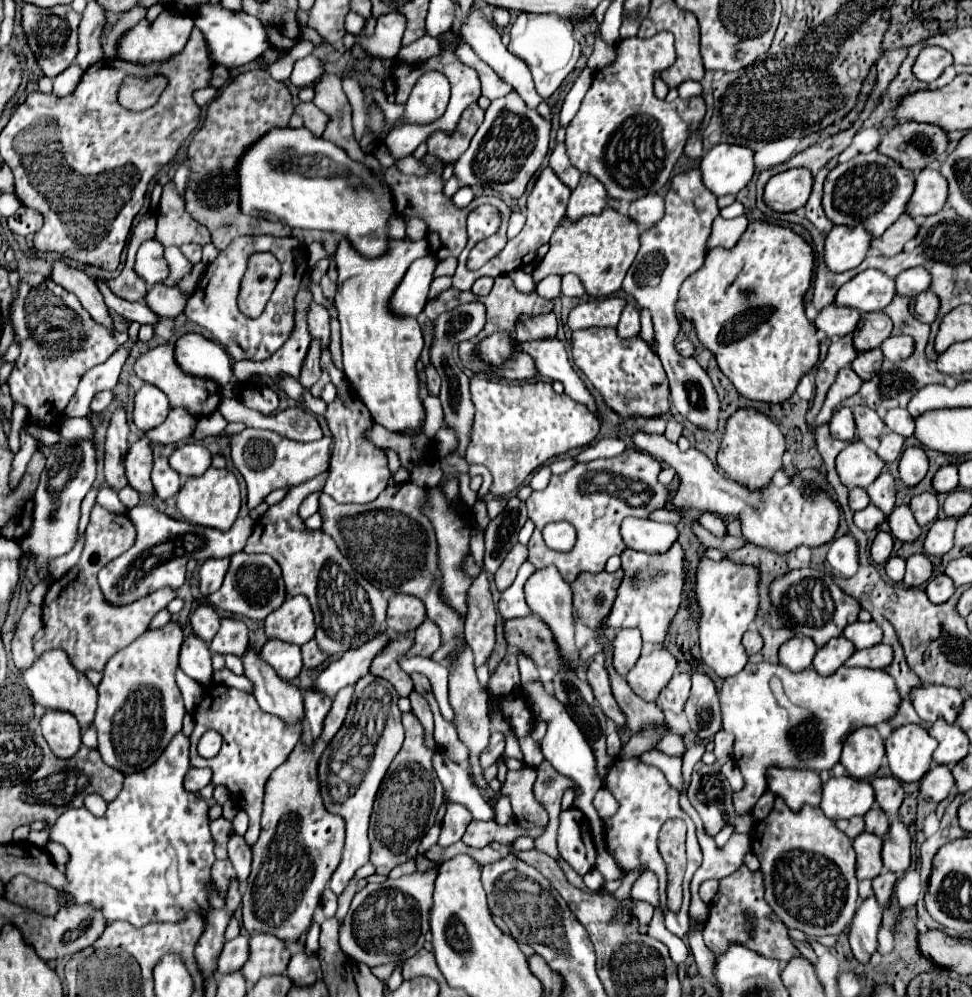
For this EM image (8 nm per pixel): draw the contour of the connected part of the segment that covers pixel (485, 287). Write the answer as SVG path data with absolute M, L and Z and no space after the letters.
M480 277L480 279L472 285L472 293L474 293L476 297L488 295L490 289L492 289L492 283L494 283L494 279L490 279L490 277Z

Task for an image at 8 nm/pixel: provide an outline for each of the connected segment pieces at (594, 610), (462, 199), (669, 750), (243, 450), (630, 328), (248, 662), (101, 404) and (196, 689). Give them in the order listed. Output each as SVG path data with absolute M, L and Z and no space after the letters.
M622 569L614 573L600 571L578 575L578 579L572 583L572 593L574 593L574 609L584 625L592 629L600 627L602 619L610 613L620 581Z
M460 187L458 193L452 197L452 201L456 203L456 207L466 207L472 199L474 199L474 193L472 193L470 187Z
M656 727L654 731L656 733L664 733L664 739L658 743L656 749L660 749L666 755L682 755L684 753L684 743L682 743L682 737L680 735L668 733L668 727L662 727L662 729Z
M244 429L232 435L230 441L232 461L248 485L248 509L260 505L264 497L274 489L298 485L326 471L328 469L326 463L330 459L330 445L332 445L332 437L322 437L320 441L314 443L298 443L274 431L262 431L262 429Z
M626 303L616 329L618 329L620 337L634 337L634 335L640 333L640 315L638 315L638 309L632 303Z
M248 647L242 655L242 663L246 667L246 677L250 677L254 685L254 697L262 711L278 715L284 723L298 723L304 719L302 693L290 681L282 681L266 661L258 649Z
M100 391L100 393L96 393L94 395L94 399L92 399L90 404L90 409L92 412L102 412L112 403L113 395L110 391Z
M178 668L175 674L176 684L180 687L180 692L182 697L184 697L184 705L186 705L186 709L188 709L188 713L192 713L194 711L194 707L202 701L202 687L194 681L194 679L190 679L190 677L186 677L186 673L182 673L182 670Z

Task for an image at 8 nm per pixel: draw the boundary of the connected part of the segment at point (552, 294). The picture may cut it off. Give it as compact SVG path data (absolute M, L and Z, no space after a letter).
M550 275L544 277L538 285L536 285L536 293L546 297L546 299L556 299L560 295L560 277L558 275Z

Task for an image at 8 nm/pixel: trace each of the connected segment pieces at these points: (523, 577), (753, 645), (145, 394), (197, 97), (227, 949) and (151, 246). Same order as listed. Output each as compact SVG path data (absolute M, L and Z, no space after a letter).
M526 560L518 569L514 583L500 593L498 613L502 615L502 619L516 619L516 617L532 615L525 600L524 585L534 571L536 571L534 565Z
M748 629L748 631L744 633L742 645L744 645L744 649L746 649L748 655L758 653L758 651L762 649L762 637L760 637L760 633L758 633L756 629Z
M144 383L134 397L134 425L142 431L158 427L170 411L168 397L154 385Z
M206 87L206 89L200 89L200 91L194 93L194 101L196 101L198 105L206 105L206 103L210 103L216 95L218 95L218 89L216 89L216 87Z
M238 935L236 939L226 941L222 955L218 959L218 973L230 973L230 971L240 971L242 965L248 961L250 955L250 937L248 935Z
M150 239L144 241L136 253L134 261L134 271L138 277L142 277L148 285L154 285L156 281L162 281L168 275L166 259L164 259L164 249L158 241Z

